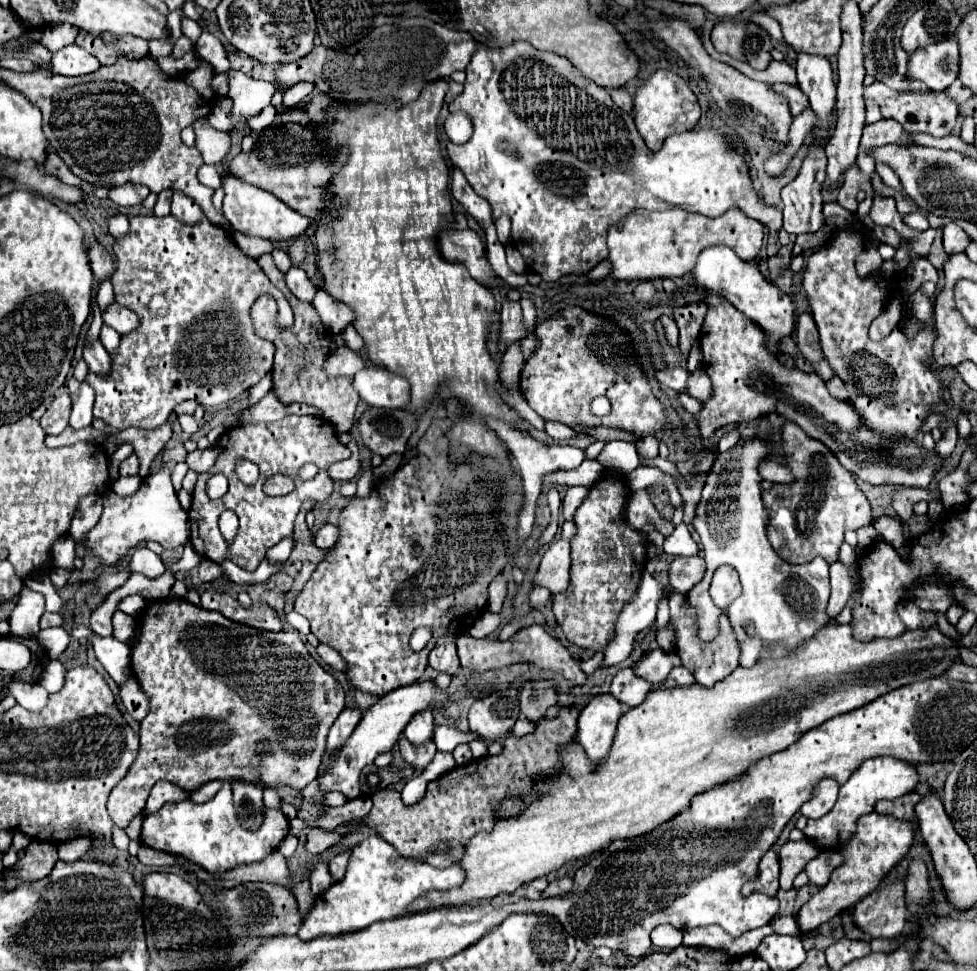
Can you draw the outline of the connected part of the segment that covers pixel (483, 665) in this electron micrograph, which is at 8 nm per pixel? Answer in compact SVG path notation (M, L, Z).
M537 624L521 628L513 638L509 638L505 642L499 642L495 638L493 640L491 638L477 640L473 636L459 636L457 638L457 652L459 652L461 666L471 668L471 670L495 670L495 668L503 668L503 666L509 666L509 664L515 664L515 662L527 662L527 664L533 664L541 670L559 672L573 686L587 682L587 674L581 670L579 662L571 656L569 648L565 648L559 640L555 640L551 634L547 634Z

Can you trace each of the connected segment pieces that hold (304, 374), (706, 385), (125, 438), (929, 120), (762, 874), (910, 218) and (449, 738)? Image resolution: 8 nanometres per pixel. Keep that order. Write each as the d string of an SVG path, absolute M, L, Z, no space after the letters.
M263 254L259 260L259 266L263 272L269 276L269 280L285 294L289 300L293 312L295 312L295 324L289 330L255 330L261 338L273 340L277 346L275 352L275 366L273 366L273 392L283 404L291 402L303 402L309 406L315 406L323 412L323 416L337 428L337 432L349 432L355 420L355 406L359 402L357 392L351 388L351 378L347 376L337 376L337 378L327 378L321 372L321 364L329 354L329 344L331 336L329 332L321 326L321 320L315 312L315 308L309 302L297 300L289 288L285 286L285 276L275 268L271 254Z
M703 368L691 372L691 376L689 376L689 394L695 396L701 402L707 402L713 396L711 378L707 376L707 372Z
M161 424L155 430L141 430L141 428L125 428L119 430L111 436L117 442L125 442L131 444L135 454L139 456L141 462L141 478L145 478L149 474L149 464L151 460L163 450L163 446L167 444L167 440L171 438L171 424Z
M873 82L873 84L865 86L863 100L877 102L883 118L893 118L893 120L901 122L903 128L913 134L925 132L935 138L943 138L951 132L951 128L955 126L955 118L957 118L957 104L945 92L923 92L923 94L899 92L899 90L891 90L889 86L885 86L881 82Z
M767 850L765 852L765 856L761 858L761 864L759 864L757 880L743 888L745 894L749 894L753 890L755 892L763 892L767 896L775 896L777 894L777 890L779 890L779 860L777 860L775 850Z
M917 210L915 214L907 214L903 216L905 224L911 226L911 228L919 228L919 230L927 230L929 228L929 220L927 220L927 212L923 210Z
M435 726L435 732L433 732L433 742L439 752L453 752L455 746L469 740L471 740L471 734L459 732L451 726Z

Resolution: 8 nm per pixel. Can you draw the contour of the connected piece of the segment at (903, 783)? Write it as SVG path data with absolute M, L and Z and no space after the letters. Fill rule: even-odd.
M871 758L863 762L845 784L841 784L839 798L831 808L831 812L827 812L823 818L809 820L803 832L819 850L837 850L843 846L839 842L847 842L853 836L857 818L861 814L873 812L873 806L877 800L895 800L915 790L915 786L917 786L917 772L913 764L893 760L893 758Z

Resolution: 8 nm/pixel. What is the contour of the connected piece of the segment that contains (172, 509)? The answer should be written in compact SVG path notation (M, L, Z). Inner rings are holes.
M175 460L163 462L163 468L149 474L137 494L121 498L115 492L107 492L103 496L105 508L91 532L87 534L85 544L77 546L77 556L85 556L91 550L101 564L115 564L121 560L129 548L135 548L139 542L157 540L163 548L177 548L179 544L189 542L189 516L181 508L177 494L171 484L171 470L176 465Z

